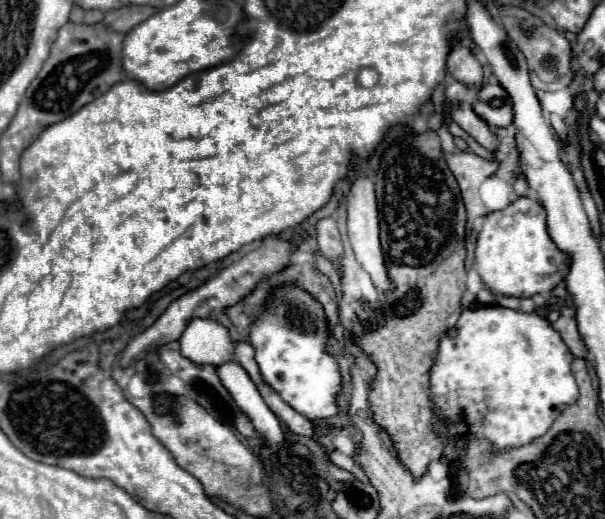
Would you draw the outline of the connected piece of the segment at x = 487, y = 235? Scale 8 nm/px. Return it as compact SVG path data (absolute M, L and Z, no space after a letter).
M518 198L508 208L492 212L476 240L474 268L486 288L500 296L530 298L540 292L550 292L566 278L570 258L556 248L546 232L546 210L534 198Z

